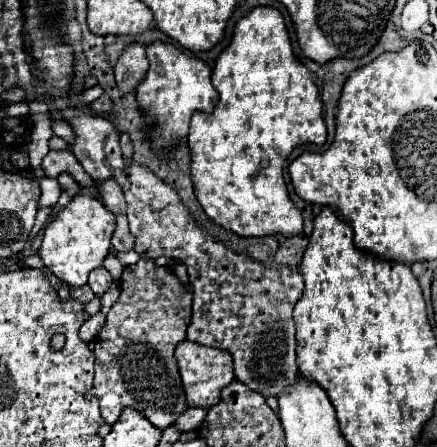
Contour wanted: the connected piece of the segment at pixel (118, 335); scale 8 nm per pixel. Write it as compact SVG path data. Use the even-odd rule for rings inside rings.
M143 259L137 261L135 265L123 267L121 295L107 313L107 319L99 329L99 337L93 349L95 353L93 395L97 395L99 399L105 423L113 425L123 407L133 407L141 411L155 427L167 429L169 425L175 423L179 413L187 409L173 349L179 341L185 339L189 319L191 287L183 287L173 271L157 267L153 261ZM133 345L137 345L137 353L141 357L139 355L135 355L135 359L127 357Z

